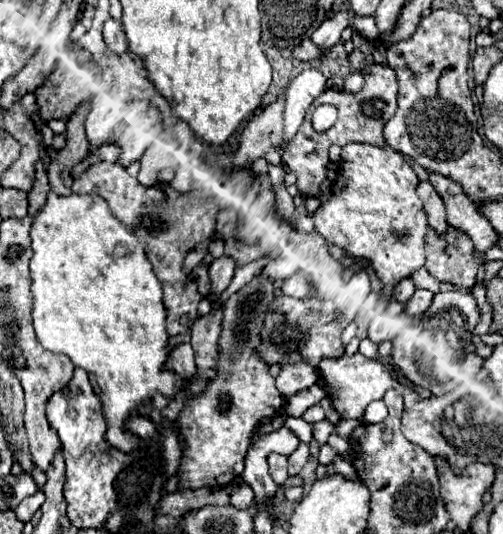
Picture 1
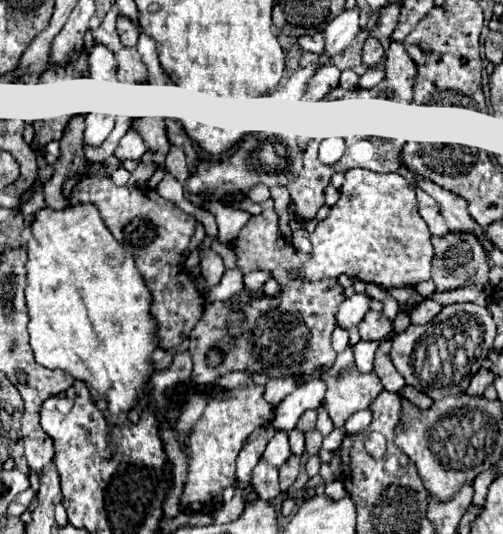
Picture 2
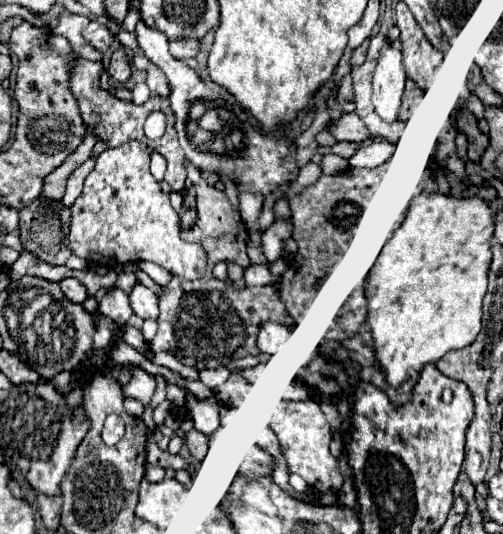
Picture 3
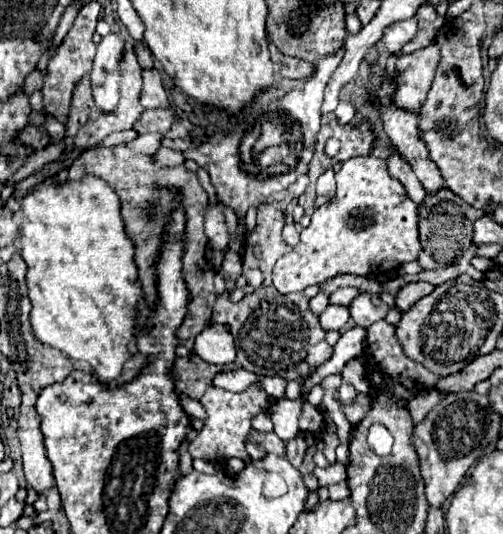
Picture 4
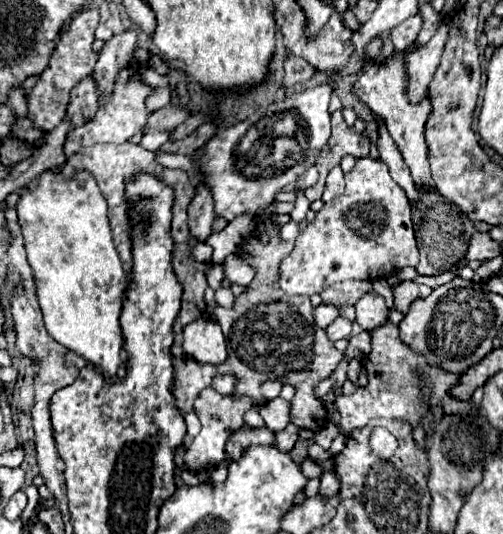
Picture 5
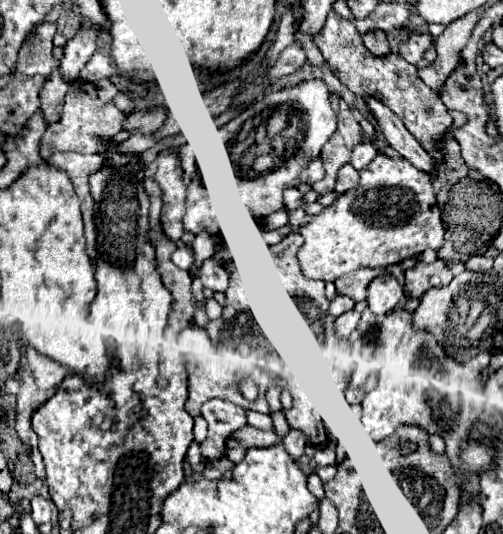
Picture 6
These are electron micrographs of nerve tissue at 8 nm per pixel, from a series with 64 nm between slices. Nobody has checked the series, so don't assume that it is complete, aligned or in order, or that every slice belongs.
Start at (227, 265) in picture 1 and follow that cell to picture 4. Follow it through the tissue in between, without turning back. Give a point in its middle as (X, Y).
(215, 225)

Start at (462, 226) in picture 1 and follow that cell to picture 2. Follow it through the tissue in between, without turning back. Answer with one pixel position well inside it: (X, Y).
(453, 209)

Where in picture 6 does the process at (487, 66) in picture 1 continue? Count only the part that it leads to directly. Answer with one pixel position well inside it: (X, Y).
(492, 55)

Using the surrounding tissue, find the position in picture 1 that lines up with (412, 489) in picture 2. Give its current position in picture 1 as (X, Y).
(427, 477)

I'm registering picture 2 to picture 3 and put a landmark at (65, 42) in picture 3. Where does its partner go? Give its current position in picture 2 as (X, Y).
(428, 19)

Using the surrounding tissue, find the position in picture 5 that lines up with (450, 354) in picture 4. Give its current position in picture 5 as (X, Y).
(448, 356)

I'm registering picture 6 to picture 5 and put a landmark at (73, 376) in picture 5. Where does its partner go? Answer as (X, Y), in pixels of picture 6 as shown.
(52, 390)

